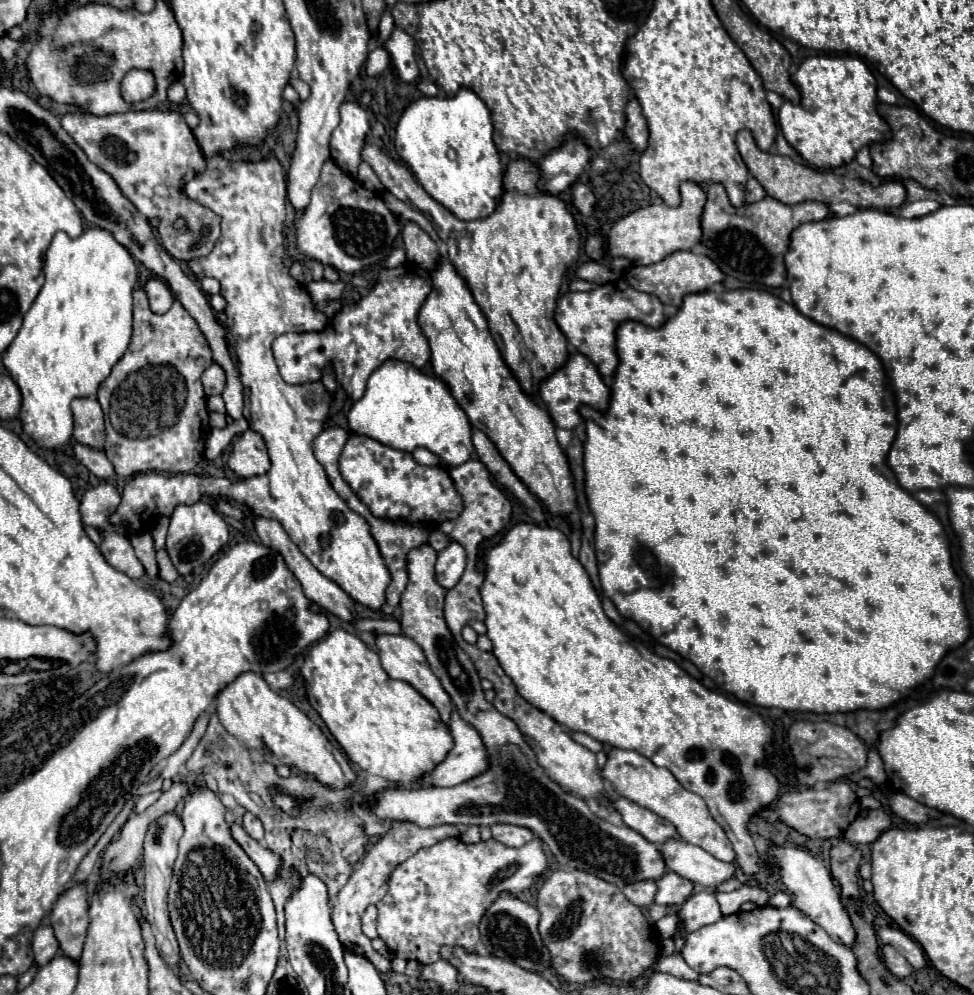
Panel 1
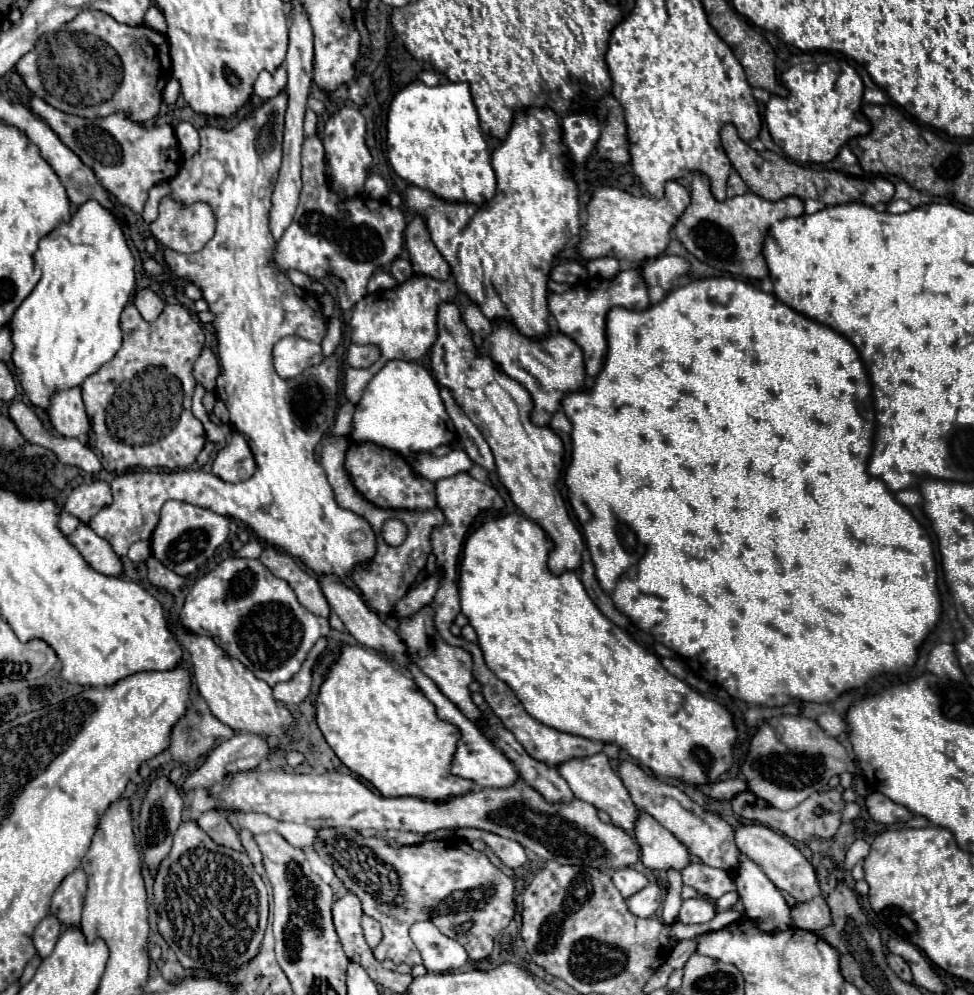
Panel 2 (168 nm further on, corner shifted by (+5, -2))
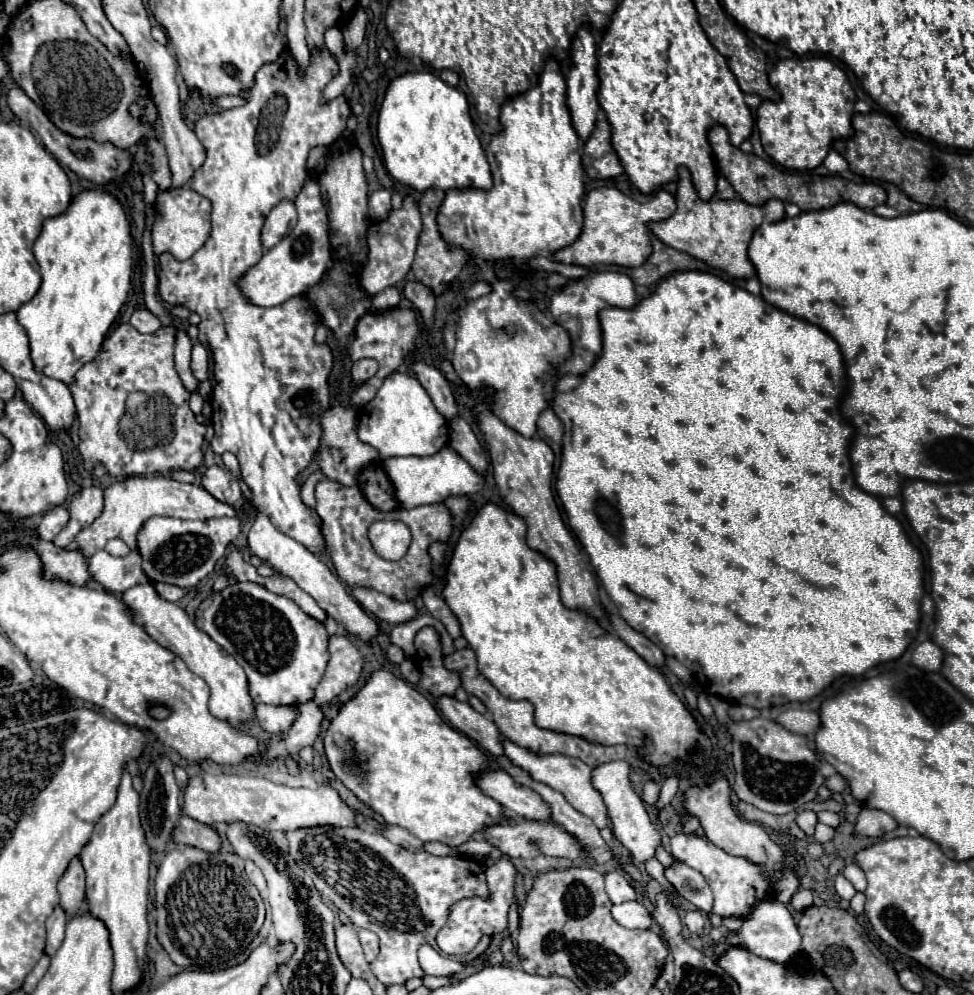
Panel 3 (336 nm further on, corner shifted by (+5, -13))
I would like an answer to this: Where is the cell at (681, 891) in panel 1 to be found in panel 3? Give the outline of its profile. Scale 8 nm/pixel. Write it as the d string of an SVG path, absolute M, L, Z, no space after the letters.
M627 901L613 905L611 909L615 921L627 929L649 929L653 923L651 911L641 901Z

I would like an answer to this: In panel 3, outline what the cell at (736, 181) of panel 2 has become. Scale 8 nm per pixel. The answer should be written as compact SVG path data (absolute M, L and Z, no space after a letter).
M719 175L719 181L717 181L717 193L715 193L715 197L717 199L737 199L737 193L735 193L735 189L731 187L731 183L723 177L723 175Z

